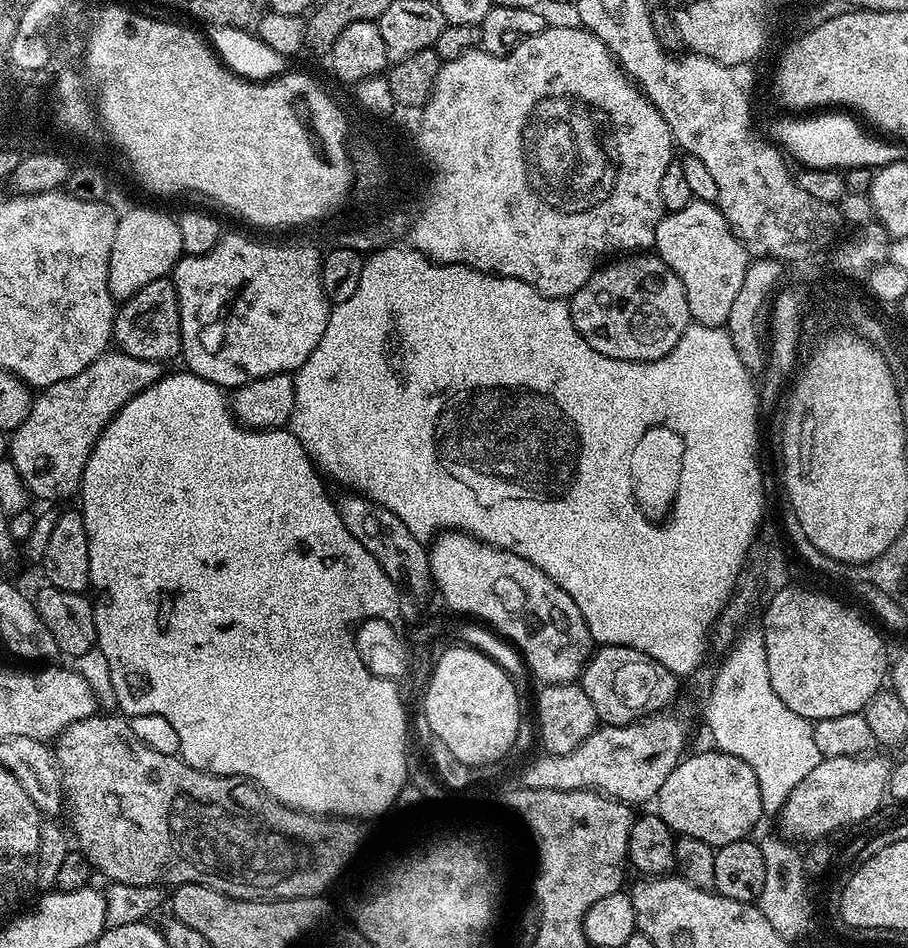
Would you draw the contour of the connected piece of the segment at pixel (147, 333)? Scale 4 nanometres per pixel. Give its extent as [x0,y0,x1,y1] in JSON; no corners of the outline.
[113,277,181,363]

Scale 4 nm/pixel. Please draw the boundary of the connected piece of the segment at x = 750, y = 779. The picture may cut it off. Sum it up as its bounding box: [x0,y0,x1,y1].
[656,750,765,848]

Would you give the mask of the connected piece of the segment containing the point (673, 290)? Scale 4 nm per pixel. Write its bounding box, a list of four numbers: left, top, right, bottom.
[567,254,692,360]

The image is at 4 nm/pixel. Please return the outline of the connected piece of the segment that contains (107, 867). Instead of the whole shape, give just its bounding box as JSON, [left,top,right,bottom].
[54,714,360,900]

